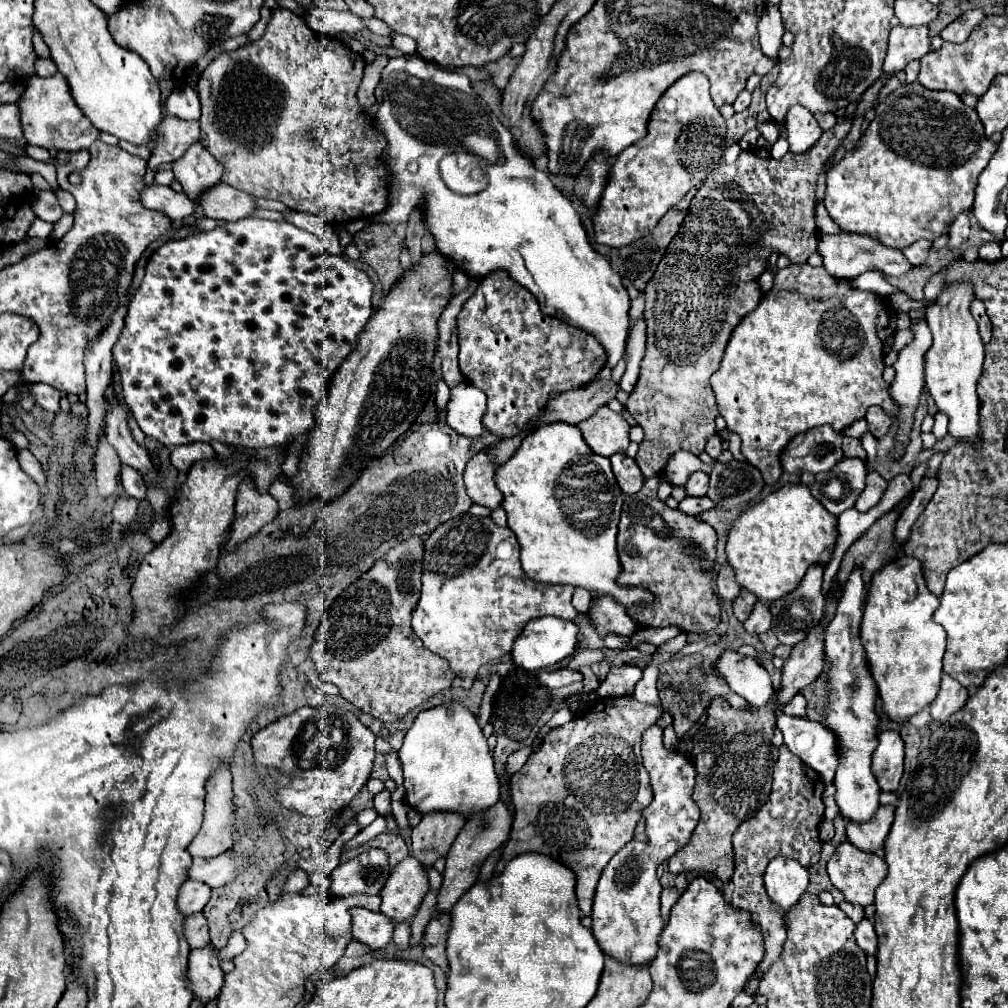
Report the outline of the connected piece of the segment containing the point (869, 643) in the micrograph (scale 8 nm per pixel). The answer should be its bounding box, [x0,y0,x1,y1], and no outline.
[860,559,946,723]

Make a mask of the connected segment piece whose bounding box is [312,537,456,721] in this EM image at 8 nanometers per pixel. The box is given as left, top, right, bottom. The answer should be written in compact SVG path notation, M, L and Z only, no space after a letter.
M422 537L398 543L356 585L348 587L322 619L312 659L320 677L334 683L340 695L380 721L402 719L430 695L448 689L454 673L448 661L428 651L412 633L410 613L420 597Z

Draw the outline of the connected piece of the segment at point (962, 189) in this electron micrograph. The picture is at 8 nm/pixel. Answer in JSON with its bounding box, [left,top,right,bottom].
[824,83,996,249]

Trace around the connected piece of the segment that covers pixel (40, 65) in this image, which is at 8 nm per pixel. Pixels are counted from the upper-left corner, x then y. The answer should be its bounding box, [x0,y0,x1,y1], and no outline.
[36,57,56,77]

